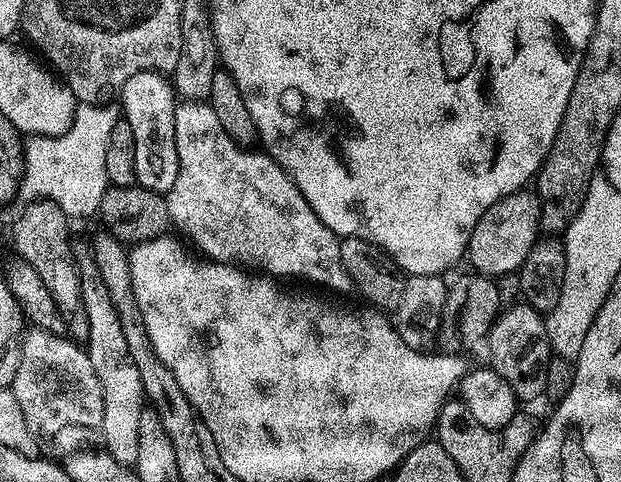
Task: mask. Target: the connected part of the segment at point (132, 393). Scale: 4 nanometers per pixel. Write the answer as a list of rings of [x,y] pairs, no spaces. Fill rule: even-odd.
[[[88,254],[81,255],[78,263],[82,302],[86,302],[88,323],[86,351],[90,366],[94,366],[94,374],[98,374],[98,382],[102,388],[102,444],[117,463],[132,466],[138,458],[138,418],[146,407],[142,378],[138,378],[138,366],[134,366],[134,358],[130,358],[122,325],[118,322],[118,310],[114,310],[114,302],[110,302],[110,290],[106,290],[106,282],[102,282],[102,274],[98,274],[96,263]]]

